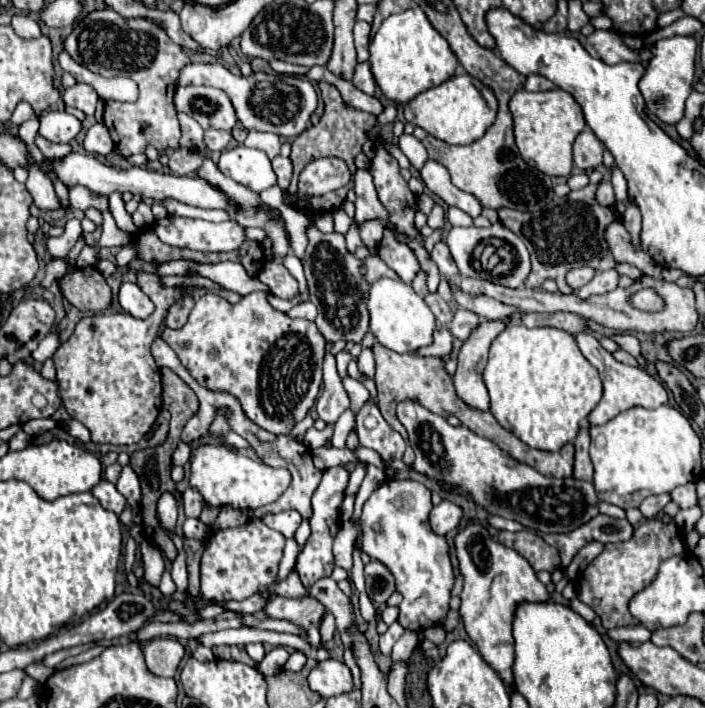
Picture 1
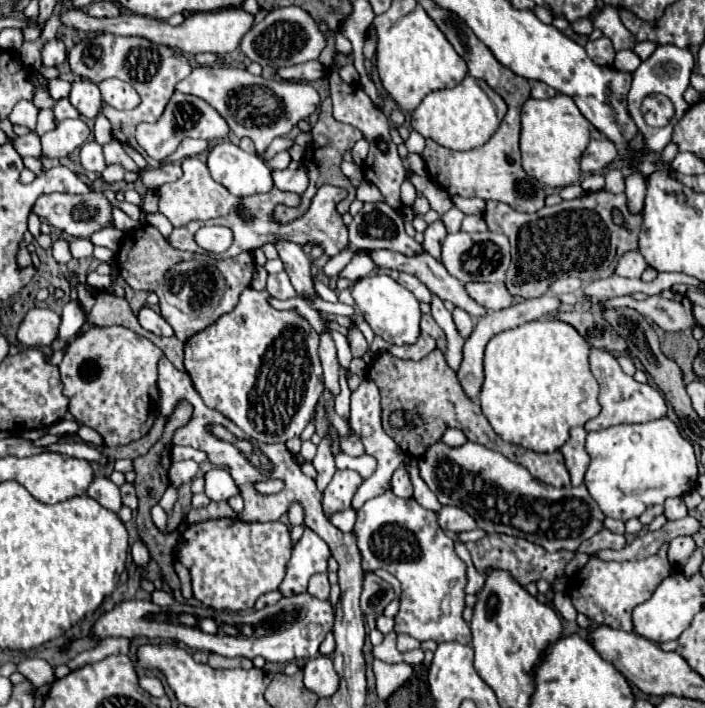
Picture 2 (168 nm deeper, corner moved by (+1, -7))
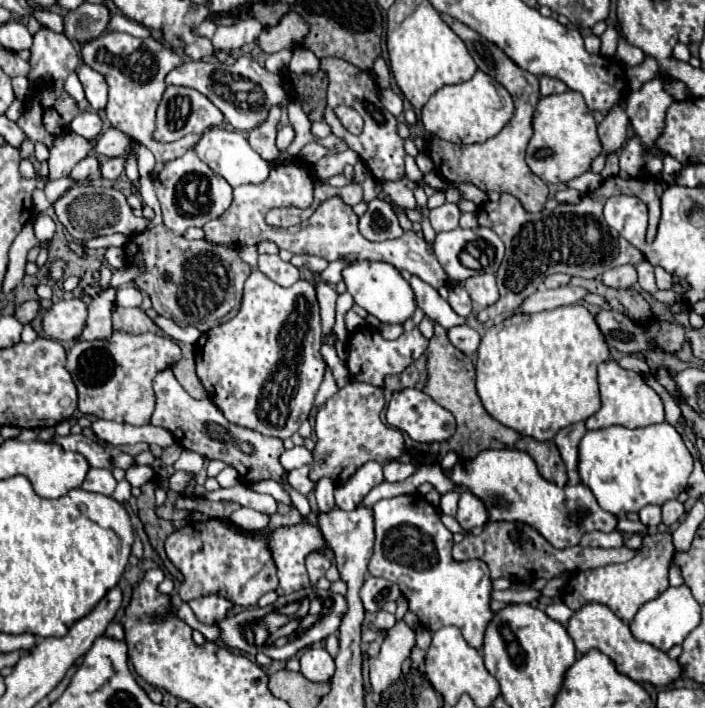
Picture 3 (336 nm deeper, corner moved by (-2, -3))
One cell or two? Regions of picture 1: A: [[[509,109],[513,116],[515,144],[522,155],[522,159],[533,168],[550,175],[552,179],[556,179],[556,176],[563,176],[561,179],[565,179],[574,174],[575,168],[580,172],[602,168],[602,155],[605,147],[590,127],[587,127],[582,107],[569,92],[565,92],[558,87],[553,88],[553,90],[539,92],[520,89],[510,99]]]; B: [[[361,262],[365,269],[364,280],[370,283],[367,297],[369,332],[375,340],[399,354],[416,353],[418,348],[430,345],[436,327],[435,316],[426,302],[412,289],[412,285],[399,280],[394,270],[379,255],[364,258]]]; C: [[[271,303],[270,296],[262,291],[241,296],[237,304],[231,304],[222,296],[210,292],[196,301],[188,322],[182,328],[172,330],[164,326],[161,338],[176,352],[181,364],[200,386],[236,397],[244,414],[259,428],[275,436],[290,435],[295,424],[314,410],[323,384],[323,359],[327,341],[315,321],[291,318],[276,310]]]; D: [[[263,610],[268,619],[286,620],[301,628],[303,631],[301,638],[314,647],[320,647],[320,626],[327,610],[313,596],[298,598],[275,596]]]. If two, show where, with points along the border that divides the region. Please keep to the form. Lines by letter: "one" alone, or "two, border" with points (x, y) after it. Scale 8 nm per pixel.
A: two, border (586, 126), (575, 138), (572, 145), (572, 164), (574, 168)
B: two, border (397, 279), (384, 276), (378, 277), (370, 283)
C: one
D: one

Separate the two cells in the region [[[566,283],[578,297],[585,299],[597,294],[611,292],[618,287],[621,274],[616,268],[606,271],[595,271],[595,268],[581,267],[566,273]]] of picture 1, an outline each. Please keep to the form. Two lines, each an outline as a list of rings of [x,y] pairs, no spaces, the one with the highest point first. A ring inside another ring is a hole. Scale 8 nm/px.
[[[581,267],[569,270],[569,272],[566,273],[565,278],[568,286],[575,291],[590,282],[593,276],[595,276],[595,268]]]
[[[615,267],[611,270],[595,271],[595,276],[593,276],[592,280],[582,288],[575,290],[574,293],[582,299],[597,294],[605,294],[605,292],[611,292],[618,287],[618,280],[621,280],[621,274],[616,271]]]

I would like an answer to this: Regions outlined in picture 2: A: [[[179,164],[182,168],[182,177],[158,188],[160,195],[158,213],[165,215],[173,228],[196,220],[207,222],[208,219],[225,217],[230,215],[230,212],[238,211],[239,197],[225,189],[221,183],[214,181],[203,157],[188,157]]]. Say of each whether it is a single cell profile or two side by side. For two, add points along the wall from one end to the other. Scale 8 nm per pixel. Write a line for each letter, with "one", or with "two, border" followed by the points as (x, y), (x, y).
A: one

